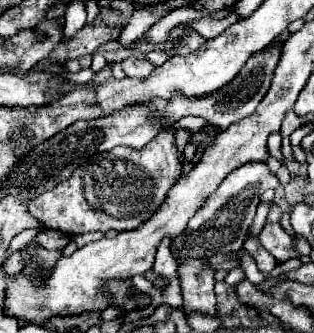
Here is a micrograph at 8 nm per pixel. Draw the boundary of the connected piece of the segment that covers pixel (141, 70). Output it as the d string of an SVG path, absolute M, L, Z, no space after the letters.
M126 58L122 62L122 70L126 72L126 76L130 78L148 78L152 72L154 72L154 64L146 58Z

